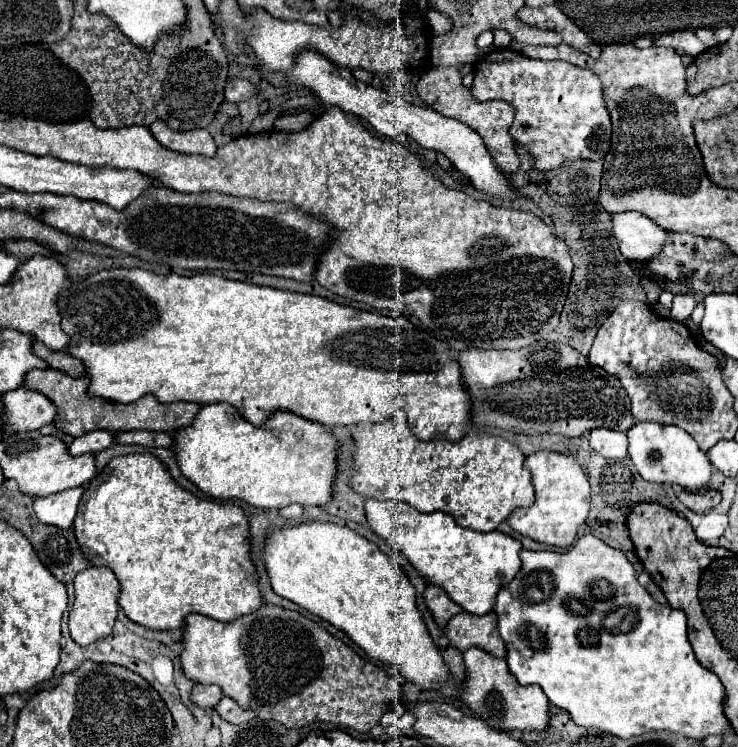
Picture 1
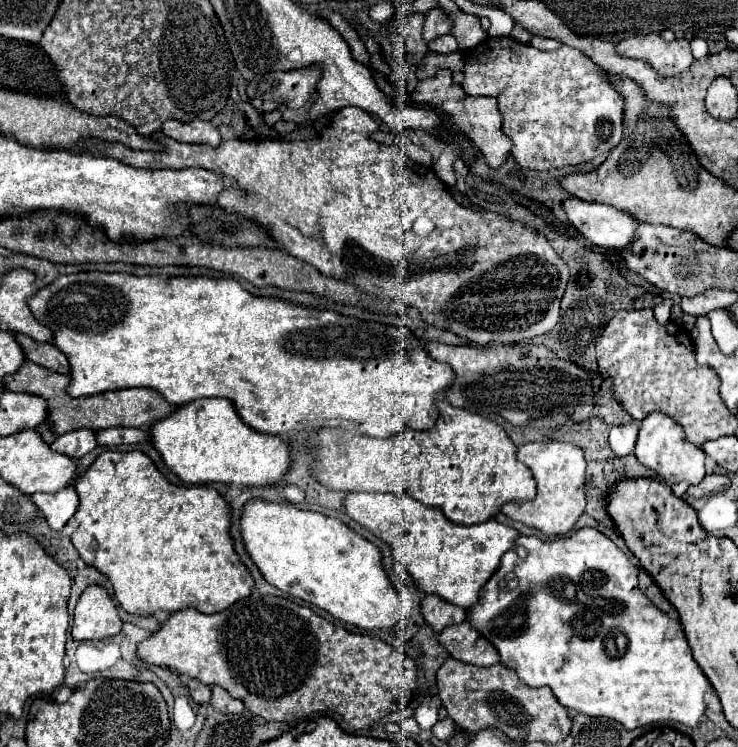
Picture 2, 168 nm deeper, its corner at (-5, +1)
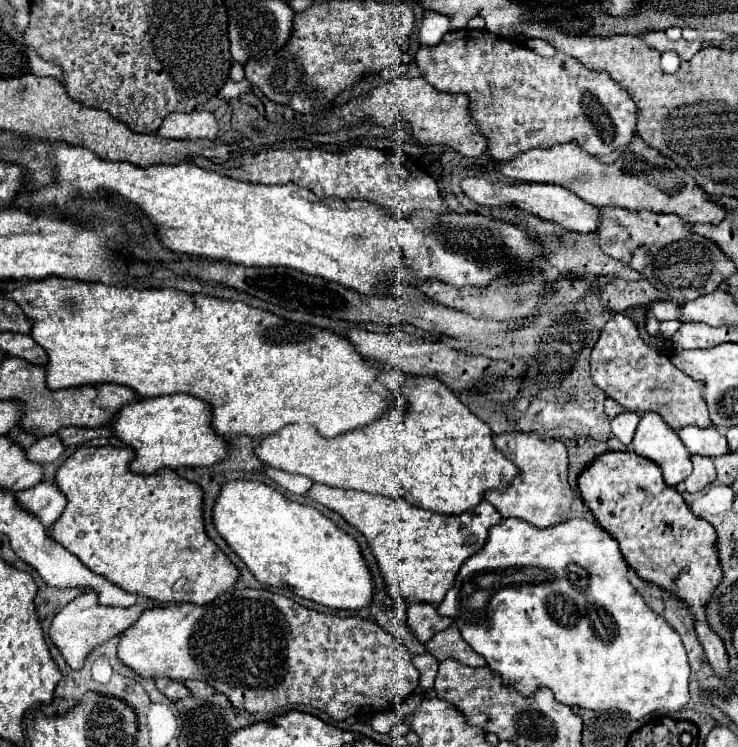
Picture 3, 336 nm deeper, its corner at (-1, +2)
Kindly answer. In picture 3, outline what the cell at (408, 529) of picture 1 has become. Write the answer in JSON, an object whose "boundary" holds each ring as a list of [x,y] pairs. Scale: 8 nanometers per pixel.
{"boundary":[[[313,484],[307,496],[343,516],[367,538],[385,576],[385,591],[389,596],[431,602],[435,606],[441,604],[447,590],[453,588],[455,576],[465,560],[483,548],[489,538],[489,528],[501,520],[499,512],[489,502],[483,502],[477,510],[447,516],[421,510],[401,498],[395,500],[359,490],[331,488],[325,484]]]}

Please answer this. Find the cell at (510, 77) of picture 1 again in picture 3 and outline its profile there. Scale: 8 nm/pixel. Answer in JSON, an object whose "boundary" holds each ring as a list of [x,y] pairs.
{"boundary":[[[455,30],[455,32],[447,32],[441,40],[439,46],[435,48],[419,48],[417,52],[417,64],[421,68],[421,74],[427,78],[429,84],[433,84],[437,90],[443,90],[443,92],[465,92],[469,98],[471,98],[471,114],[477,118],[477,124],[479,124],[479,130],[489,136],[489,154],[497,160],[497,162],[509,162],[513,158],[517,158],[519,154],[531,150],[531,148],[551,148],[555,144],[567,144],[567,142],[577,142],[585,152],[593,154],[593,156],[605,156],[605,154],[611,154],[613,150],[625,146],[629,142],[629,138],[633,136],[635,132],[635,104],[633,100],[629,98],[629,94],[609,78],[609,74],[605,72],[597,72],[597,70],[589,70],[585,68],[577,58],[573,56],[565,56],[563,52],[557,52],[555,56],[551,58],[543,58],[539,54],[535,54],[533,50],[525,48],[525,46],[519,46],[519,42],[515,40],[507,40],[507,38],[501,38],[497,34],[491,34],[487,30]]]}

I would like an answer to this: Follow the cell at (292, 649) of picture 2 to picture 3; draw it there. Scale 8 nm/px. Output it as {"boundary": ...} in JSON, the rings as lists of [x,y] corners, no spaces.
{"boundary":[[[229,590],[221,596],[217,596],[213,602],[199,606],[199,608],[193,604],[175,604],[175,606],[159,606],[159,608],[145,610],[139,616],[139,620],[123,632],[117,654],[125,666],[133,668],[141,676],[151,676],[151,678],[165,676],[165,678],[173,678],[173,680],[181,680],[181,682],[203,680],[209,686],[213,686],[217,692],[225,694],[235,708],[247,710],[251,714],[279,716],[279,714],[287,714],[289,710],[295,710],[297,706],[313,706],[317,710],[327,712],[333,720],[345,720],[349,716],[369,716],[369,714],[387,712],[387,710],[397,708],[399,704],[409,700],[419,686],[419,670],[413,666],[413,654],[397,638],[393,638],[389,632],[385,632],[375,622],[369,622],[363,618],[339,618],[339,616],[315,612],[315,610],[309,610],[309,608],[297,604],[295,600],[291,600],[283,594],[275,594],[271,590]]]}

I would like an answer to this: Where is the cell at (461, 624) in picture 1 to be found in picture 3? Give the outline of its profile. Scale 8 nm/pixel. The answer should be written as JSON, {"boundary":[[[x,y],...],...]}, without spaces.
{"boundary":[[[451,624],[447,630],[441,630],[439,634],[435,634],[425,646],[427,646],[427,652],[433,654],[439,662],[445,658],[457,658],[459,662],[463,662],[467,666],[487,666],[485,658],[481,654],[477,654],[463,640],[463,636],[455,624]]]}

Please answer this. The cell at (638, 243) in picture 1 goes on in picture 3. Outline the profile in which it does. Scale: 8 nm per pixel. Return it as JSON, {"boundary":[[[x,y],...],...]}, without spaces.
{"boundary":[[[467,178],[461,184],[463,192],[477,204],[481,206],[499,206],[499,204],[515,204],[517,208],[535,214],[543,220],[557,222],[565,230],[579,232],[579,234],[597,234],[599,230],[599,208],[591,206],[589,202],[581,200],[577,194],[563,186],[553,186],[553,184],[529,184],[529,182],[515,182],[515,184],[505,184],[505,182],[487,182],[483,178]]]}

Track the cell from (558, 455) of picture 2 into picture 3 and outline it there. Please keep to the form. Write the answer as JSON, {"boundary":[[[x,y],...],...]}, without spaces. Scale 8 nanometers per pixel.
{"boundary":[[[503,434],[503,436],[495,438],[495,444],[515,466],[519,466],[521,474],[519,474],[519,478],[515,478],[511,482],[507,492],[489,492],[489,494],[485,494],[485,500],[491,502],[503,518],[519,518],[519,520],[525,520],[537,528],[549,528],[549,526],[565,522],[571,516],[571,504],[575,498],[575,494],[569,486],[567,446],[555,438],[539,438],[535,434]]]}

